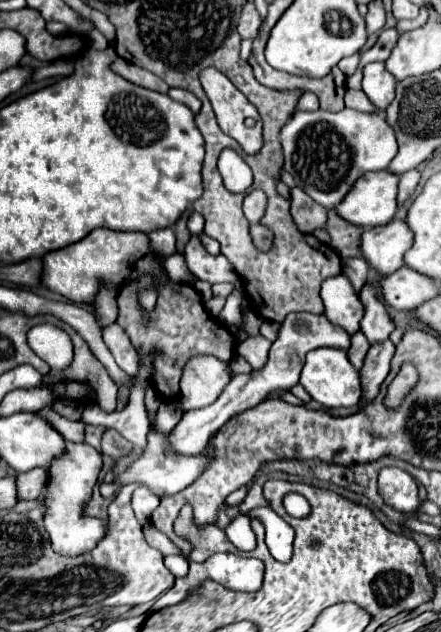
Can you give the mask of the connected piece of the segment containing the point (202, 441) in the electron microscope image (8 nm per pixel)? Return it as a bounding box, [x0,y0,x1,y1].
[167,312,349,456]

